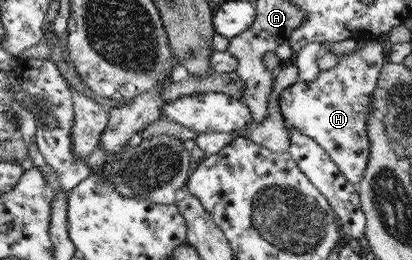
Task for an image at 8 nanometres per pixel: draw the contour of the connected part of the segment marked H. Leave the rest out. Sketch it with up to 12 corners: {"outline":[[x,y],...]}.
{"outline":[[386,36],[362,41],[278,103],[315,140],[353,185]]}

